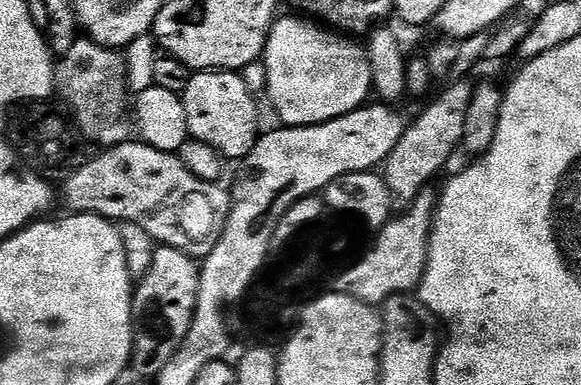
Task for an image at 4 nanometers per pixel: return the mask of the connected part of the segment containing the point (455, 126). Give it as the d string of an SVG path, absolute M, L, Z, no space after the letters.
M468 80L449 81L444 91L404 127L402 140L394 144L390 156L382 164L382 177L397 203L410 204L429 185L428 181L447 164L455 150L461 149L466 132L466 111L474 89Z

